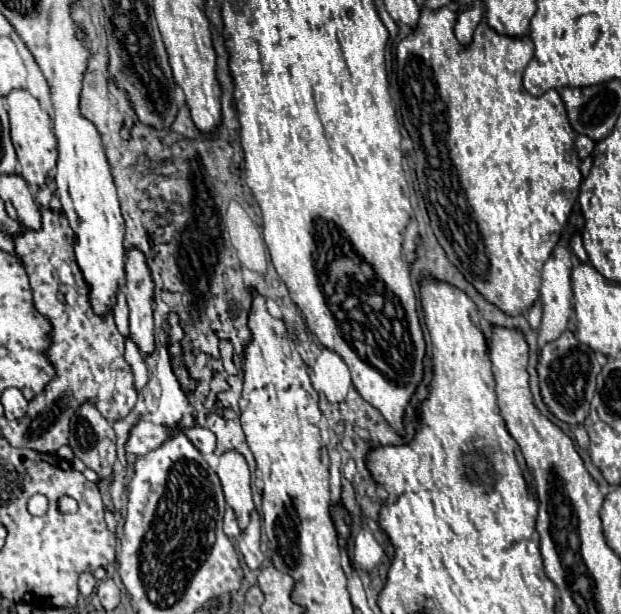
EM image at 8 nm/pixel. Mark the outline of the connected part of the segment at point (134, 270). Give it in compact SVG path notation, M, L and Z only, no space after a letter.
M132 248L126 254L126 300L130 308L130 336L140 352L154 350L154 322L152 322L152 296L154 280L142 250Z

